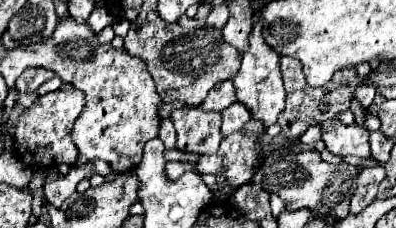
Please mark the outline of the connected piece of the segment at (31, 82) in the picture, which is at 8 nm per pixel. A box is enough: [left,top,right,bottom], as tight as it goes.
[16,68,54,94]

